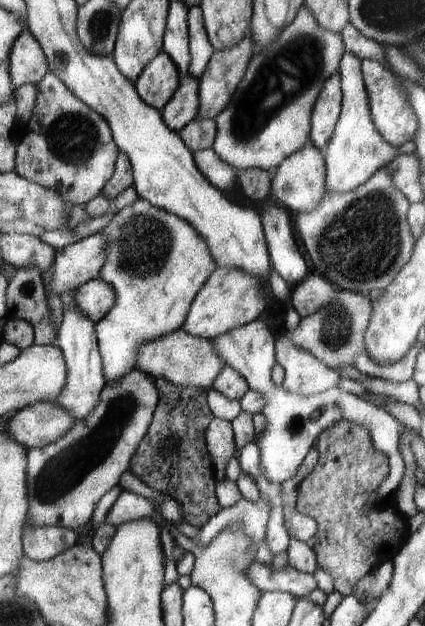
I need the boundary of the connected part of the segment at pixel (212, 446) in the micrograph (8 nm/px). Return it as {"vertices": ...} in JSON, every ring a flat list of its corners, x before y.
{"vertices":[[215,417,208,426,207,446,216,470,216,483,224,482,226,464,230,462,230,458,234,457,234,452,236,452,231,422]]}

